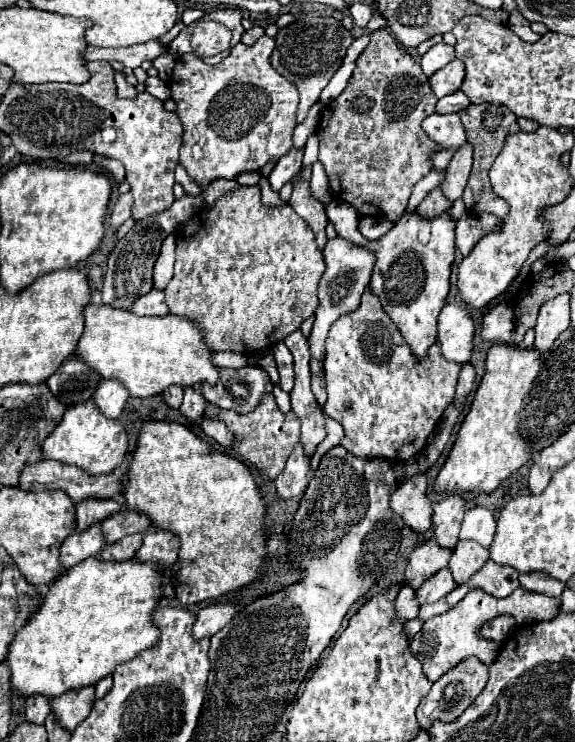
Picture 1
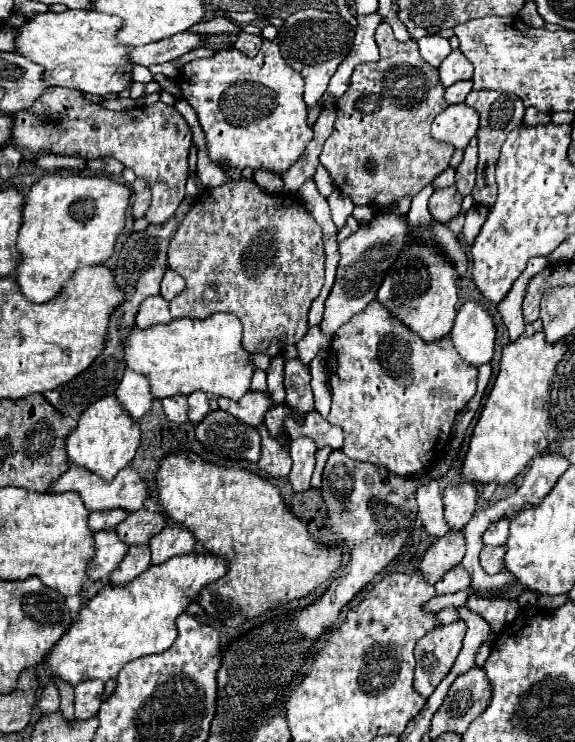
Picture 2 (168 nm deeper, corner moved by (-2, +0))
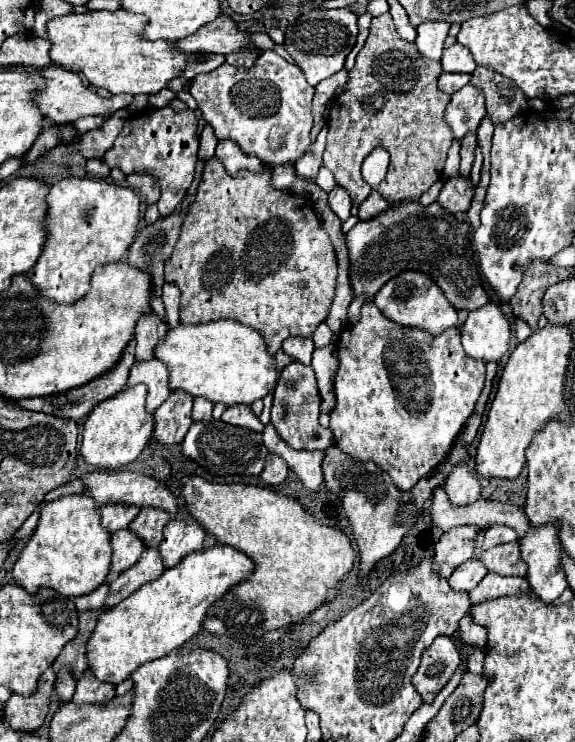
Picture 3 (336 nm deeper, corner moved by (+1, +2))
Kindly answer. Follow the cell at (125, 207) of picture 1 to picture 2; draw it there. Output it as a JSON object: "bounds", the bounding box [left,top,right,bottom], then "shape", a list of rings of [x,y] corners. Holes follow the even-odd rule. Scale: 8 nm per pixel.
{"bounds":[132,178,150,218],"shape":[[[136,178],[136,182],[132,184],[132,218],[144,216],[148,206],[150,206],[148,182],[144,182],[142,178]]]}

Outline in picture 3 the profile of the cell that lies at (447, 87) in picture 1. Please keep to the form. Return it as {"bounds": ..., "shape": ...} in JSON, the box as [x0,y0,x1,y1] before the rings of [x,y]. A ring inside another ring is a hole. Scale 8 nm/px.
{"bounds":[441,42,477,74],"shape":[[[455,42],[453,46],[443,50],[441,64],[443,64],[445,72],[465,72],[465,74],[471,74],[477,68],[469,48],[461,46],[459,42]]]}

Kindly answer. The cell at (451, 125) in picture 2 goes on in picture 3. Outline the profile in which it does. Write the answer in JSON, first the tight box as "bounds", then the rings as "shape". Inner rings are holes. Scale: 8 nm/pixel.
{"bounds":[445,84,487,140],"shape":[[[467,84],[451,96],[451,102],[447,104],[445,110],[445,120],[451,126],[455,138],[461,140],[467,132],[477,130],[485,114],[487,110],[483,92],[477,86]]]}

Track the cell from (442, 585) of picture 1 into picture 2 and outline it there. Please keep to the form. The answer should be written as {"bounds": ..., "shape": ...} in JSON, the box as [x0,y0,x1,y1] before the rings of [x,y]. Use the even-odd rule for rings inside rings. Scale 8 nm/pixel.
{"bounds":[436,566,470,594],"shape":[[[454,566],[452,570],[448,570],[436,584],[436,594],[450,594],[450,592],[458,592],[458,590],[466,590],[470,586],[470,576],[462,566]]]}

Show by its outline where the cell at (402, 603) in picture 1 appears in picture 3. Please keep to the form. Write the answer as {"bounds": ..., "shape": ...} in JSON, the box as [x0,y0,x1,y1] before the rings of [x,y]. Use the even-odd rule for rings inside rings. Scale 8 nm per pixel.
{"bounds":[469,572,529,604],"shape":[[[489,572],[479,584],[477,588],[473,588],[469,592],[471,602],[477,604],[481,600],[493,600],[493,598],[501,598],[501,596],[519,596],[529,592],[529,584],[525,578],[519,576],[499,576]]]}

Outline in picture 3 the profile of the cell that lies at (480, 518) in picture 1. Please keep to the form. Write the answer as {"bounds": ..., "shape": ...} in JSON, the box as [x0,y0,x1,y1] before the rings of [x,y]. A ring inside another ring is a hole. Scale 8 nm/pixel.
{"bounds":[483,526,517,550],"shape":[[[491,526],[489,530],[485,530],[485,542],[483,542],[483,550],[489,550],[489,548],[495,548],[499,544],[505,544],[505,542],[513,542],[517,540],[517,532],[509,526]]]}

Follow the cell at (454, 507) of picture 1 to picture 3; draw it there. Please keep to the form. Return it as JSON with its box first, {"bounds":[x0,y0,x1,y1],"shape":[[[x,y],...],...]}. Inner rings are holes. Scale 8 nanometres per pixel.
{"bounds":[445,462,481,506],"shape":[[[463,462],[463,464],[457,464],[451,470],[451,474],[447,476],[445,492],[447,492],[449,500],[455,502],[455,504],[459,504],[459,506],[461,504],[469,504],[469,502],[479,500],[479,496],[481,496],[481,482],[469,470],[469,466]]]}

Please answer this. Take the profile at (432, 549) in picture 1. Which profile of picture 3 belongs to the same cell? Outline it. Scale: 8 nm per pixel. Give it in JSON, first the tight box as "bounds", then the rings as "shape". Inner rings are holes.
{"bounds":[433,526,479,580],"shape":[[[457,526],[439,538],[439,542],[435,544],[433,568],[439,572],[441,578],[447,580],[459,564],[473,558],[477,532],[479,528],[473,526]]]}

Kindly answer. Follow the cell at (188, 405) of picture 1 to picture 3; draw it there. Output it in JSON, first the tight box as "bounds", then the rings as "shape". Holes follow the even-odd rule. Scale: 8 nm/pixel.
{"bounds":[193,398,213,420],"shape":[[[195,398],[193,404],[193,420],[211,420],[211,412],[213,412],[213,402],[205,400],[205,398]]]}

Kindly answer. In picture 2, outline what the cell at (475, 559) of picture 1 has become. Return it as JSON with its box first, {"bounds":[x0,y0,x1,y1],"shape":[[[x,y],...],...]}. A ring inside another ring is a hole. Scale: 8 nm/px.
{"bounds":[480,546,506,574],"shape":[[[484,546],[480,552],[480,566],[488,574],[496,574],[498,570],[504,568],[504,554],[506,554],[506,546],[500,546],[500,548]]]}

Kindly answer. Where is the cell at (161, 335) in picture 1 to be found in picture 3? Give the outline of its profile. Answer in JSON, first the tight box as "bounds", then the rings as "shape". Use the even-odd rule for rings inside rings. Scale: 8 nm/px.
{"bounds":[155,320,279,406],"shape":[[[213,320],[207,324],[197,326],[183,326],[171,328],[155,348],[155,358],[165,362],[169,368],[169,386],[171,390],[185,390],[191,396],[205,396],[213,404],[223,402],[225,406],[233,404],[245,404],[251,406],[255,400],[263,400],[269,392],[275,390],[275,384],[279,380],[279,370],[275,366],[275,356],[267,352],[267,344],[261,336],[261,332],[237,322],[237,320]]]}

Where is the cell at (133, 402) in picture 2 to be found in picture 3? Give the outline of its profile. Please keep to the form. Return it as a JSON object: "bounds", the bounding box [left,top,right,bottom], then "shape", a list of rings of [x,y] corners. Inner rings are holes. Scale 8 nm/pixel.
{"bounds":[127,360,171,412],"shape":[[[147,360],[147,362],[135,362],[127,380],[127,386],[145,384],[149,388],[147,396],[147,410],[155,412],[171,394],[169,388],[169,372],[161,360]]]}

